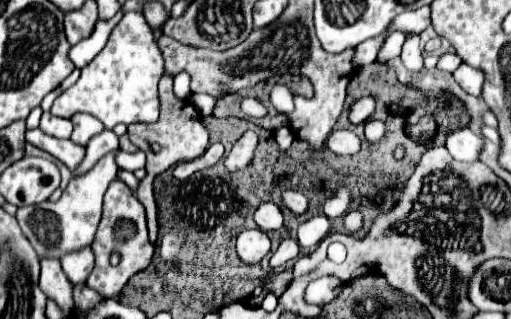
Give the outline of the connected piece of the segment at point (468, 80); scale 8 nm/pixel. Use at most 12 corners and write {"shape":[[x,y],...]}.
{"shape":[[468,64],[454,72],[462,90],[480,96],[484,74]]}

